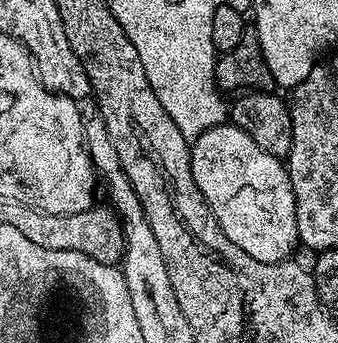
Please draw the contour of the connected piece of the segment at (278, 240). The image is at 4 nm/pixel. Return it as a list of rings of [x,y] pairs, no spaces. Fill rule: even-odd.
[[[231,124],[215,126],[202,136],[191,139],[192,175],[194,184],[202,192],[218,228],[246,256],[254,256],[259,262],[286,262],[293,257],[292,249],[297,249],[300,237],[298,236],[298,220],[296,219],[296,201],[290,184],[287,165],[270,152],[262,152],[242,128]]]

